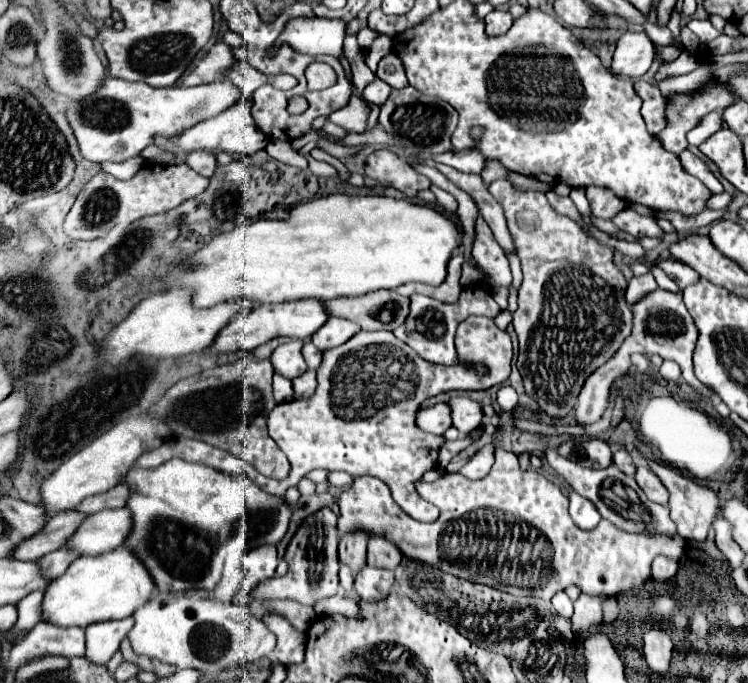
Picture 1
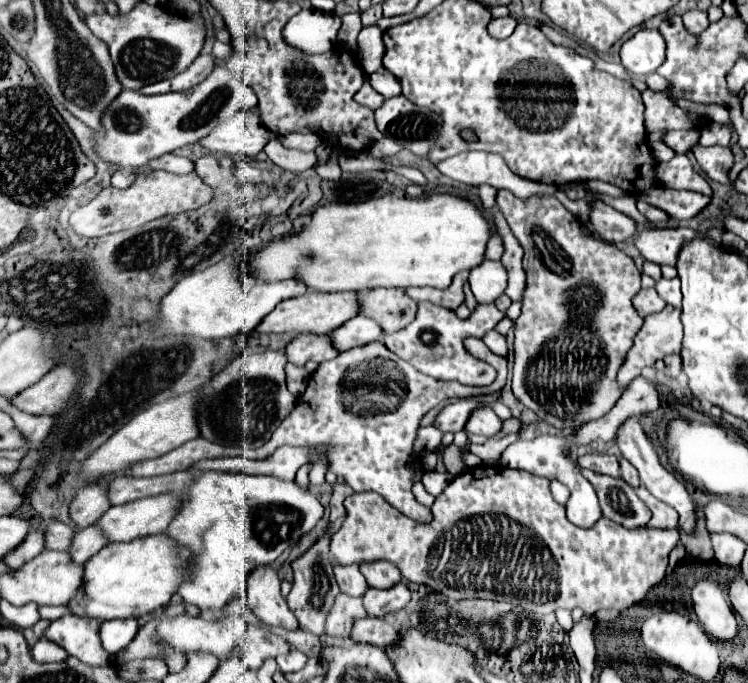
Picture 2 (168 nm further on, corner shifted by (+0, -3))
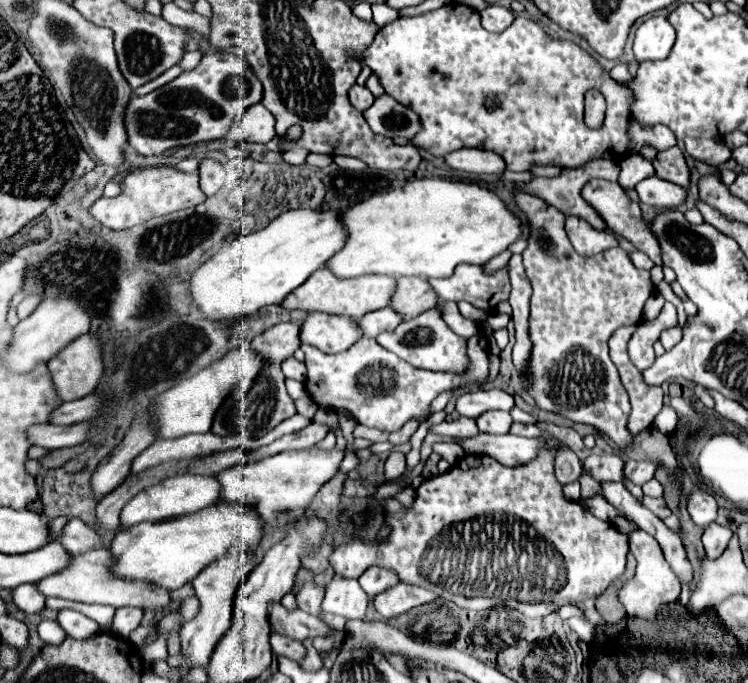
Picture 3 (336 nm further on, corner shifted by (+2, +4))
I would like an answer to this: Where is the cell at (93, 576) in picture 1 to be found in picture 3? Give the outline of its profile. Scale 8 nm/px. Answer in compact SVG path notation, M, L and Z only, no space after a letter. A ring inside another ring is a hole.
M212 505L188 517L176 517L160 523L140 523L122 529L110 543L112 573L124 581L142 581L166 591L180 589L192 581L210 561L222 557L228 545L238 543L246 551L254 551L260 541L260 521L252 509L244 505Z

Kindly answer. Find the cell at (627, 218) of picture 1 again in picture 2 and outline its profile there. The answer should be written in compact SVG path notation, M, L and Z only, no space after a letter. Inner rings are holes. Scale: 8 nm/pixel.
M594 202L594 208L590 208L590 222L596 232L600 232L600 236L610 244L622 242L636 232L636 222L632 218L604 202Z

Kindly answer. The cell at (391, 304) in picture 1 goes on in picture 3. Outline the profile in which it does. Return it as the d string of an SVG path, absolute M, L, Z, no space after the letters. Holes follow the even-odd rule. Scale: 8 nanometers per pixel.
M398 277L396 289L390 299L390 307L404 319L414 319L416 315L432 309L438 303L438 295L432 291L426 279L420 277Z

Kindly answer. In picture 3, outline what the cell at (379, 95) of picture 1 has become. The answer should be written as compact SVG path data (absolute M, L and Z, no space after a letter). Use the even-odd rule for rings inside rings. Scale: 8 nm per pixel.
M354 85L354 87L350 89L350 103L352 103L356 109L366 111L366 109L374 103L374 95L372 95L366 87Z

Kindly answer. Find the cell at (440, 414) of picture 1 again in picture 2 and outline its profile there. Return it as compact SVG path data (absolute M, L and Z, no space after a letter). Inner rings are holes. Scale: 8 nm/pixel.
M456 400L452 404L448 404L436 418L436 426L442 432L458 432L464 430L466 420L470 418L470 412L474 412L476 408L484 406L482 402L476 400Z

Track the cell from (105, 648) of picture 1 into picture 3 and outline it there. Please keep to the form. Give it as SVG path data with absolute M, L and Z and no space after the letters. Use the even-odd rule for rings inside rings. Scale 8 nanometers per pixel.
M120 607L114 613L112 625L110 625L110 633L120 637L120 639L128 639L130 633L140 625L142 621L142 609L136 607Z

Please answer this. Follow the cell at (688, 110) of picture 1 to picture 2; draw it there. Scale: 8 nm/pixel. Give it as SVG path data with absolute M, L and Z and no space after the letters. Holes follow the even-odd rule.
M650 142L650 150L654 152L654 160L658 162L668 162L670 158L674 158L674 150L670 150L666 144L662 142Z

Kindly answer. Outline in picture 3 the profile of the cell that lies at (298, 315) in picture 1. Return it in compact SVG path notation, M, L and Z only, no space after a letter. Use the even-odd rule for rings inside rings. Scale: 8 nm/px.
M318 269L316 273L312 273L312 277L304 285L300 285L296 291L292 291L280 303L280 307L290 309L290 311L292 309L302 309L308 313L322 311L322 313L330 313L330 315L344 315L350 319L360 319L368 311L376 311L380 307L390 305L392 289L394 289L392 277L364 275L364 277L356 277L356 279L336 279L336 277L332 277L332 273L328 273L328 269Z

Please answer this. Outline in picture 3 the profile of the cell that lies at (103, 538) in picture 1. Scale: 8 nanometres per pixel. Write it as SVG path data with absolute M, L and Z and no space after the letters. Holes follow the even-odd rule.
M168 477L162 479L160 483L146 487L144 491L140 491L138 495L134 495L120 511L120 525L122 527L132 527L144 521L164 521L164 519L174 519L174 517L182 517L182 515L190 515L196 513L204 507L210 507L212 503L218 501L220 495L220 485L216 481L216 477Z

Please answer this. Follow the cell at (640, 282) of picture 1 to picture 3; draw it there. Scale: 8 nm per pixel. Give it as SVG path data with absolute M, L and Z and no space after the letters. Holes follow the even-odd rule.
M654 289L654 291L652 291L652 295L648 297L646 305L644 305L644 319L646 319L646 321L654 319L654 317L660 313L660 309L662 309L662 305L664 305L664 303L666 303L666 299L662 297L662 293L660 293L658 289Z

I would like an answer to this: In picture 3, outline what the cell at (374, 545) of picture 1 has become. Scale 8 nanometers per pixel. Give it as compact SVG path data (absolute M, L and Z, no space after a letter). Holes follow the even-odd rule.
M370 567L360 575L360 585L362 589L368 593L368 597L372 599L374 595L390 589L392 585L396 585L400 579L396 577L394 569L386 569L386 567Z

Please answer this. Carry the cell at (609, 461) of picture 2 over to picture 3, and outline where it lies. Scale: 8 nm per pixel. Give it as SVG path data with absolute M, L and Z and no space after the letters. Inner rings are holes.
M602 453L602 455L588 455L584 459L584 469L596 481L620 481L624 477L624 459L616 453Z

